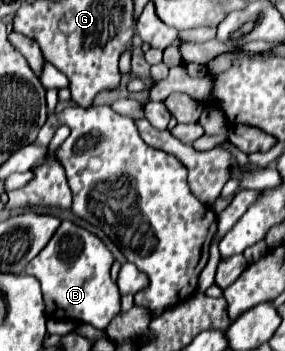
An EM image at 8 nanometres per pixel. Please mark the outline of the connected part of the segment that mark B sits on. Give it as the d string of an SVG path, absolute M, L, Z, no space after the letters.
M65 220L47 242L47 246L27 264L27 274L41 282L47 316L57 320L75 320L95 328L107 328L121 312L121 294L111 280L113 254L91 232Z

